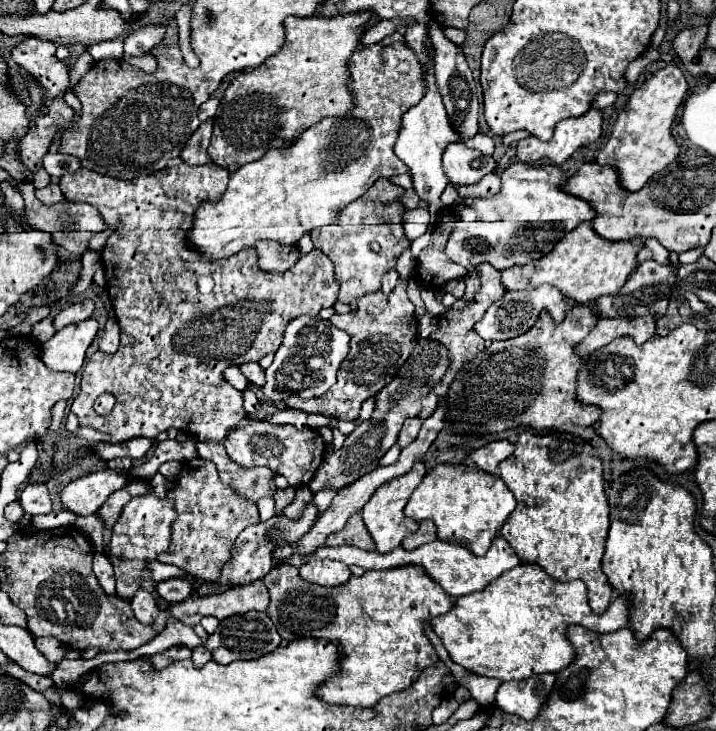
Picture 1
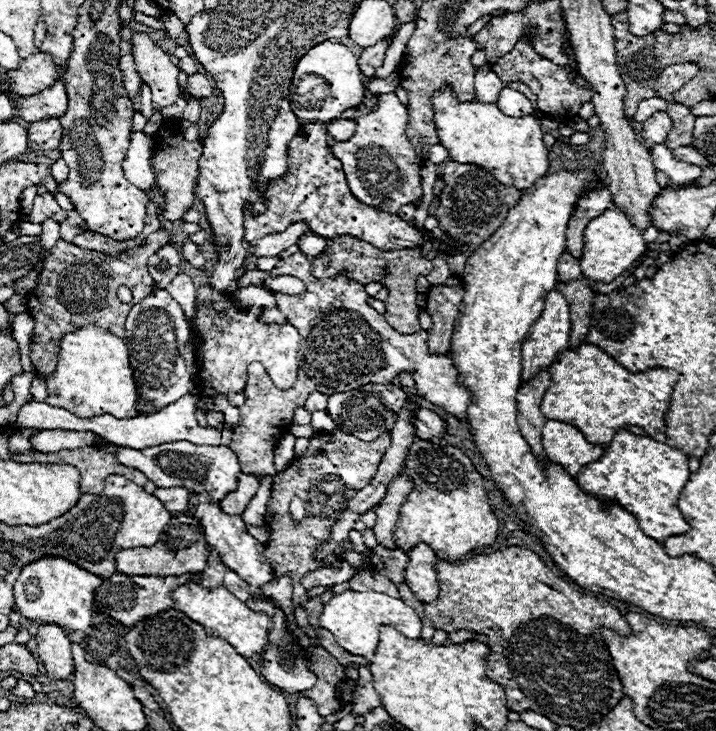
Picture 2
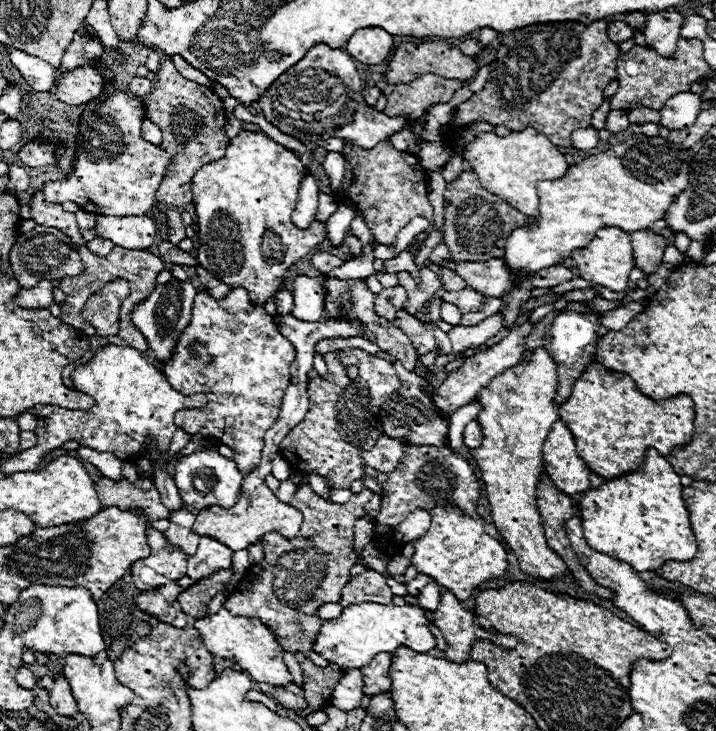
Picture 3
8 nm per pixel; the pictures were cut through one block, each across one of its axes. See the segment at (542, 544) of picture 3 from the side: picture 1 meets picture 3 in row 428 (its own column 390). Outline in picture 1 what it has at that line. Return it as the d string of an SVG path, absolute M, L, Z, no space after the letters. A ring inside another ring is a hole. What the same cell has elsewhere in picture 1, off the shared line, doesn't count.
M416 462L408 474L394 478L390 482L386 482L384 486L380 486L374 492L374 496L366 502L366 506L362 508L362 520L376 544L378 552L390 552L390 550L398 548L406 536L410 536L414 530L418 530L418 522L404 516L404 506L406 506L410 494L414 492L414 488L422 482L424 474L426 474L426 466L422 462Z

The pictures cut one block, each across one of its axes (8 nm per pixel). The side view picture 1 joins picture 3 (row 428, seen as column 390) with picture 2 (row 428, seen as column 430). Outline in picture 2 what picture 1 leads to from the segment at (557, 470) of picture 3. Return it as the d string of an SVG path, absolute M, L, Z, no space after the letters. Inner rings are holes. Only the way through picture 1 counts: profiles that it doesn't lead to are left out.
M546 420L542 428L542 444L546 456L552 462L562 464L570 476L576 476L582 466L604 454L604 448L590 444L576 426L558 420Z

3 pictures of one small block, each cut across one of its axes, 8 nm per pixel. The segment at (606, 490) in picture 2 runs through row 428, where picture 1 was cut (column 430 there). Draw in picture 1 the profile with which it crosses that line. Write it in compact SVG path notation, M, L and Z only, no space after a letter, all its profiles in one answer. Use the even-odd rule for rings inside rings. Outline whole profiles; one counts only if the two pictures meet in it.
M518 564L516 568L502 572L496 580L492 580L482 592L472 592L454 600L450 612L436 616L430 620L432 630L442 640L450 658L466 668L468 672L480 676L492 676L498 680L526 680L534 674L544 672L560 672L574 660L574 648L566 640L566 626L578 624L592 632L614 632L618 628L628 626L628 600L616 598L604 614L594 614L588 606L586 584L582 580L574 582L556 582L536 564Z

